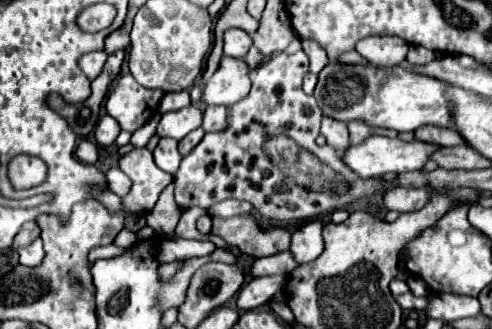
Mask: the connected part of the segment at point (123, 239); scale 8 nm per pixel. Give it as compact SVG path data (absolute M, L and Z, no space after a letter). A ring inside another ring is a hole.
M121 230L117 236L115 236L115 240L113 240L113 244L115 246L121 246L121 248L129 248L129 246L133 246L137 242L137 236L135 236L135 232L129 232L129 230Z

